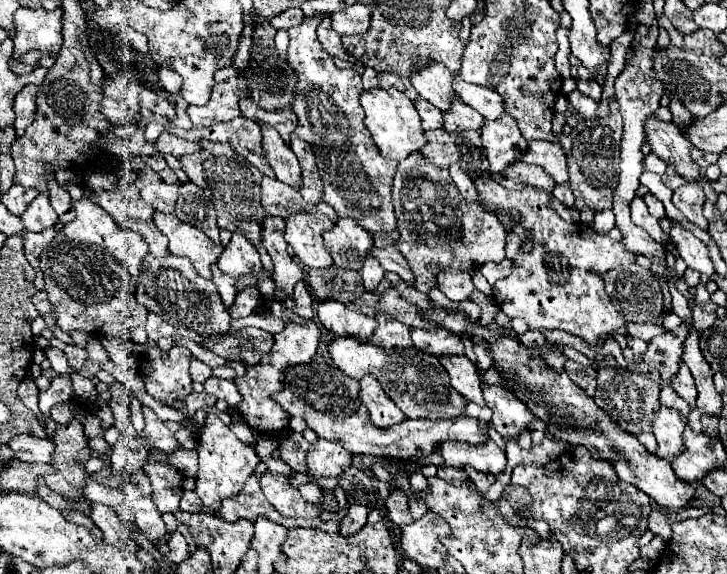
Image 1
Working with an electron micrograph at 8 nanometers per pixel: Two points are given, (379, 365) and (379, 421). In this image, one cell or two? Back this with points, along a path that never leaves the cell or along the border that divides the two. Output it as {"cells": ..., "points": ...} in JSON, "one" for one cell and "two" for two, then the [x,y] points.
{"cells":"two","points":[[359,380],[364,375],[376,376],[386,395],[392,398],[392,401],[407,418]]}

